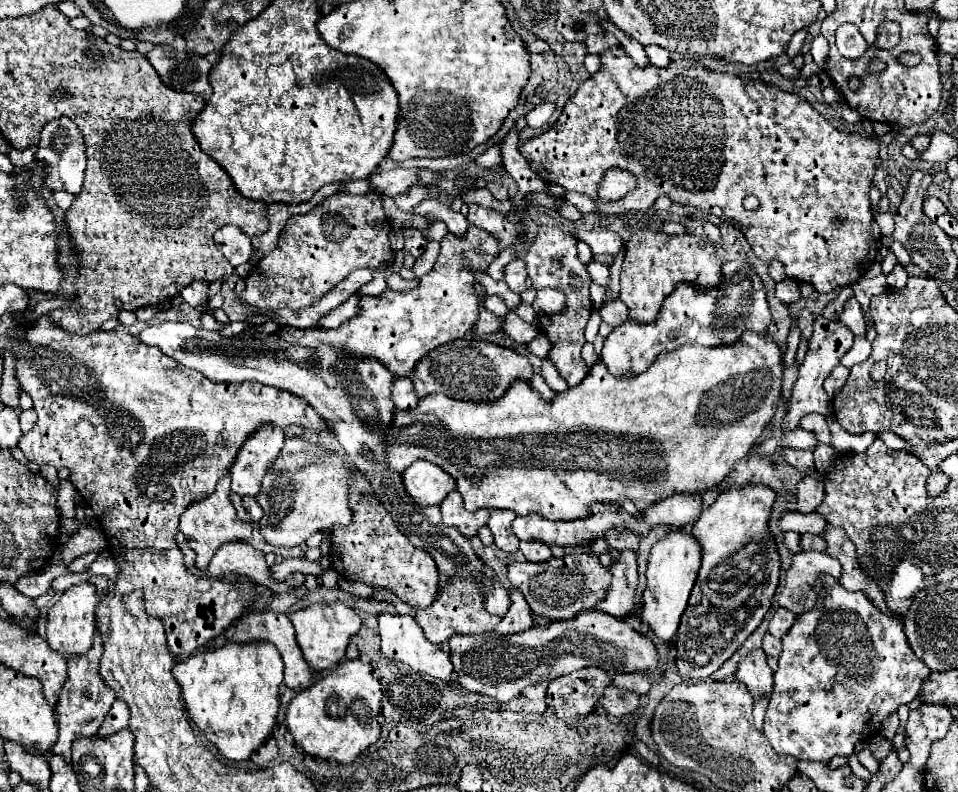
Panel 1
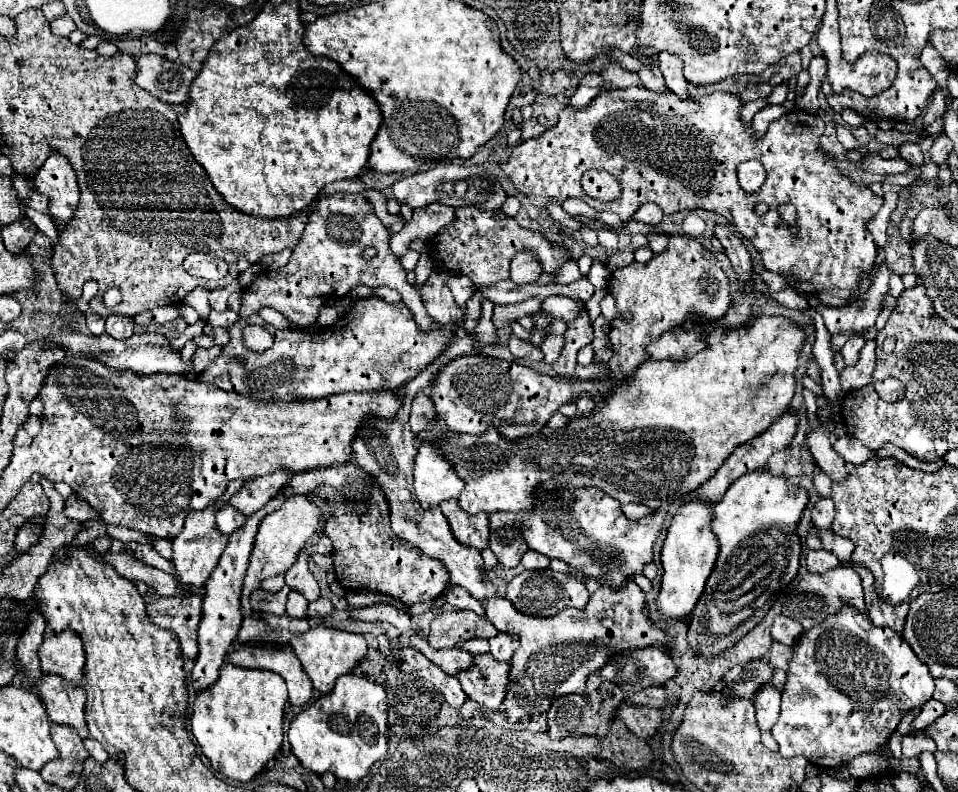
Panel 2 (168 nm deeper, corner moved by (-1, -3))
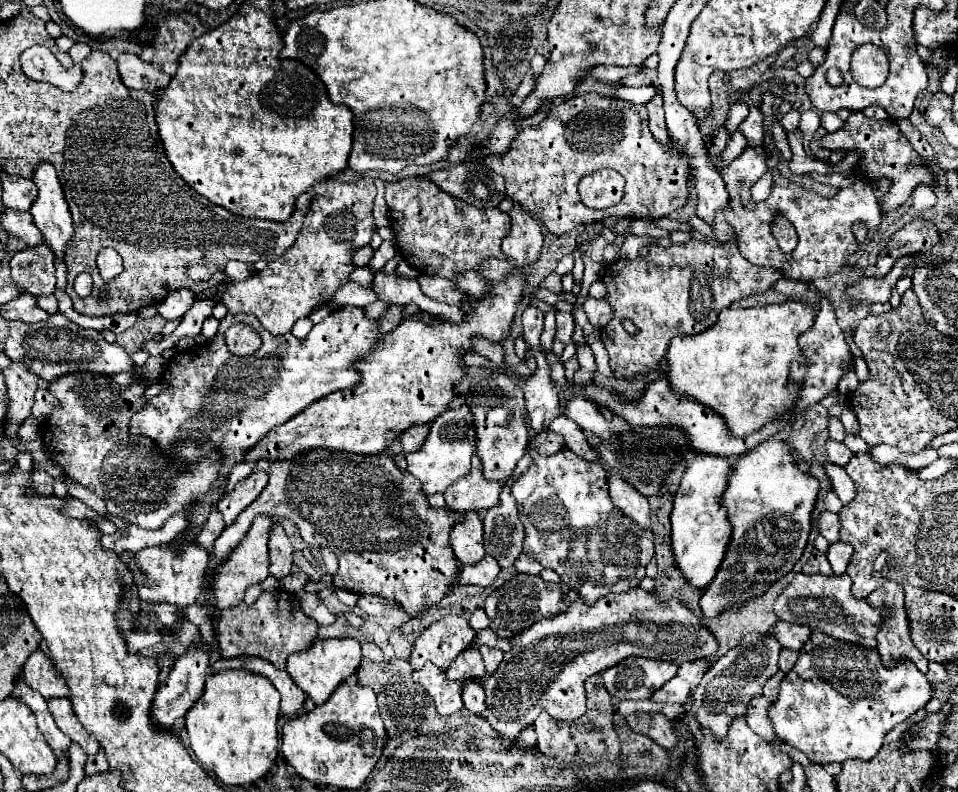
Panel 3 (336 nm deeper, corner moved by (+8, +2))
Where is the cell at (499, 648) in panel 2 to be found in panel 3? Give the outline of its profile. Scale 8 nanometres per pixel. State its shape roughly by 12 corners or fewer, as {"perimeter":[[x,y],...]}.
{"perimeter":[[480,646],[486,672],[492,672],[502,662],[504,652]]}

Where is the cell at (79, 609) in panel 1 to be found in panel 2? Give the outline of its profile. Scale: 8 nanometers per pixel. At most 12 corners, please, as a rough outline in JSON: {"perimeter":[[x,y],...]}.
{"perimeter":[[75,633],[47,637],[41,671],[81,685],[85,653]]}

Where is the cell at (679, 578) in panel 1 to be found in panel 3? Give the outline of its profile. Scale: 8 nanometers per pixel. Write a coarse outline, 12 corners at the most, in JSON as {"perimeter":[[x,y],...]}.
{"perimeter":[[696,454],[670,514],[674,564],[706,588],[728,546],[730,462]]}

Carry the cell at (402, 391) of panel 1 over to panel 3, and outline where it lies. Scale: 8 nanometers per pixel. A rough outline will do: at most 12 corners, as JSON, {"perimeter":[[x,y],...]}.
{"perimeter":[[414,424],[400,436],[402,452],[418,450],[430,424]]}

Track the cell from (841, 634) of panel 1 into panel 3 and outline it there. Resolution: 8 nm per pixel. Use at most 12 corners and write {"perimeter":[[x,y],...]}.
{"perimeter":[[814,632],[770,706],[810,762],[870,760],[924,708],[912,660]]}

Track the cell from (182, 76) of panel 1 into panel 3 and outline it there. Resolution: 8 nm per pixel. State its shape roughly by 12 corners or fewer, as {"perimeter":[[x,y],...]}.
{"perimeter":[[120,54],[118,72],[132,90],[156,96],[172,80],[136,54]]}

